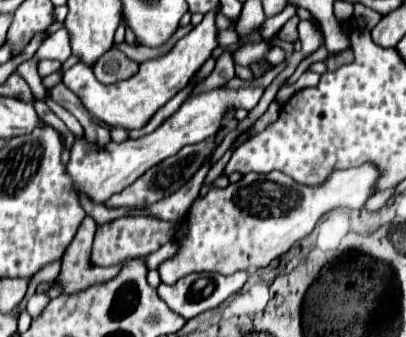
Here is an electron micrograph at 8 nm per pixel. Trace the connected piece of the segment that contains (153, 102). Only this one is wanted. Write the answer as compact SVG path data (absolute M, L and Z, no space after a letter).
M218 10L208 12L204 20L198 26L194 26L194 30L188 32L184 38L180 38L168 54L142 62L138 74L134 74L128 80L116 84L102 84L96 80L92 68L78 62L64 74L62 82L80 98L84 108L94 118L102 120L112 128L138 130L146 126L148 120L154 116L154 112L162 108L176 92L180 92L188 84L188 80L198 72L198 68L210 58L212 50L216 48L216 26L214 26L216 12Z

